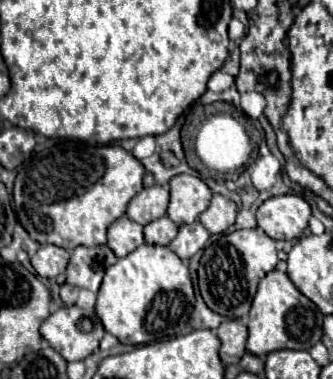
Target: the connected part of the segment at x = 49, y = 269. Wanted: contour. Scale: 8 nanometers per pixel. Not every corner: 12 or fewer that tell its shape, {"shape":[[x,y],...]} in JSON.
{"shape":[[43,245],[31,265],[39,277],[65,273],[71,253],[57,245]]}

